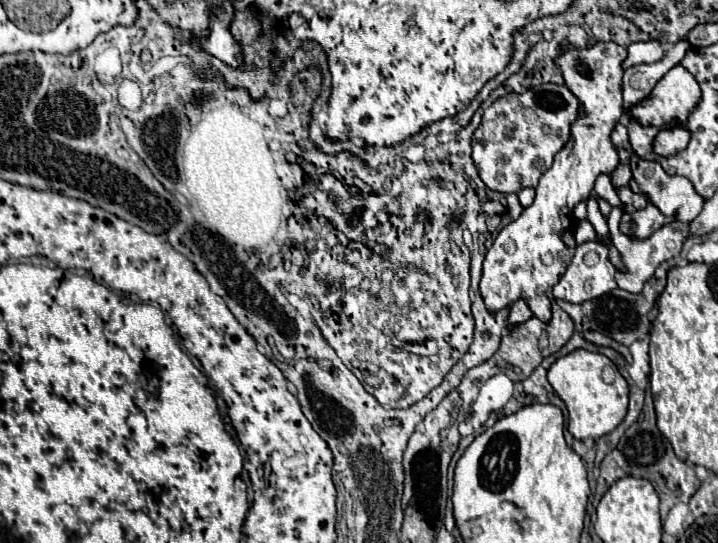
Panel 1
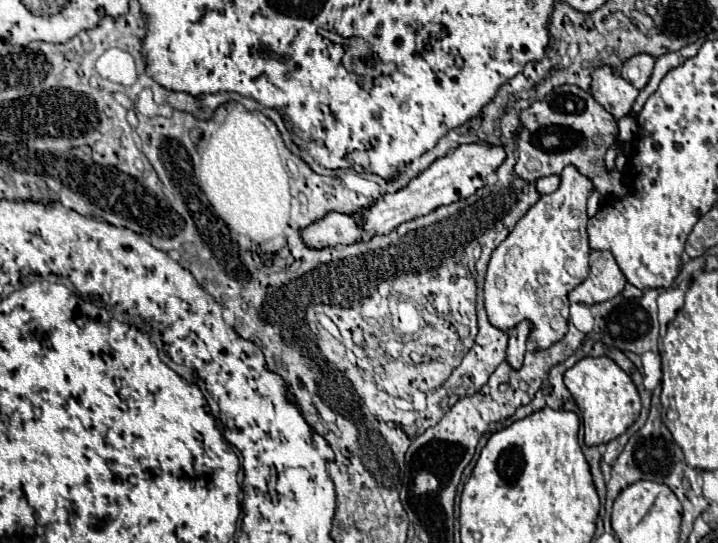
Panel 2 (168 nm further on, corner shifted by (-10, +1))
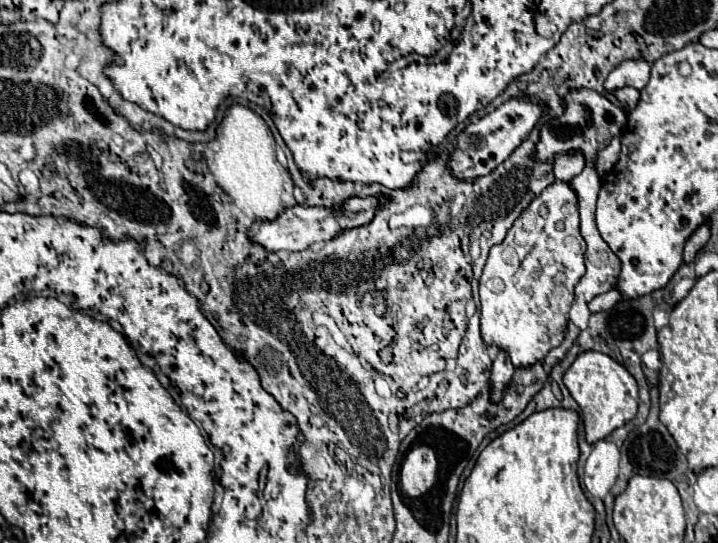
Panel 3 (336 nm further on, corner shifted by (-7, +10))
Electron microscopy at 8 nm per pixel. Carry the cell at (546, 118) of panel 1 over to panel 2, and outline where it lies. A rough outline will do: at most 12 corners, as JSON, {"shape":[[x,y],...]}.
{"shape":[[554,89],[522,111],[516,175],[572,165],[612,199],[604,155],[618,121],[590,91]]}

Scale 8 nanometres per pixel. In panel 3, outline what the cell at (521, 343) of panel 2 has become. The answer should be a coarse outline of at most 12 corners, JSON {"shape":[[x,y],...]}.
{"shape":[[507,350],[493,360],[491,386],[493,402],[501,400],[501,390],[509,384],[515,366]]}

